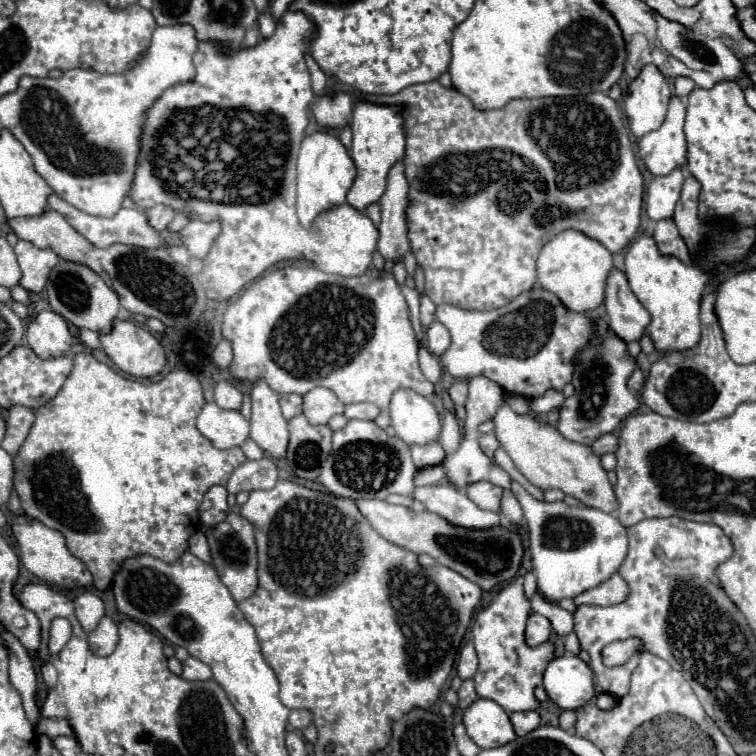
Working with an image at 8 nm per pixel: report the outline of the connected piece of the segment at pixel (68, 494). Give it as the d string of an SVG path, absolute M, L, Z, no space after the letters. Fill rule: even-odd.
M76 354L74 356L74 368L72 368L68 380L64 382L62 390L58 392L58 396L52 402L48 402L46 406L36 410L34 426L32 426L26 442L22 444L20 452L14 456L14 490L18 492L18 498L22 502L22 512L30 520L36 520L36 522L40 522L52 530L58 530L66 538L68 550L86 564L86 568L94 576L94 586L100 592L110 588L116 572L120 570L120 564L126 558L148 554L148 556L160 558L164 562L176 562L188 550L190 536L200 530L198 506L200 506L200 500L206 494L206 490L214 484L226 484L232 470L238 468L246 460L246 456L240 448L218 450L198 432L196 416L202 410L202 406L204 406L202 386L192 372L174 370L158 382L149 382L148 378L126 378L126 376L114 372L112 368L108 368L104 362L96 360L92 354Z

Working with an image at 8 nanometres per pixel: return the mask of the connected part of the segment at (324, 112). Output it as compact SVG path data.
M338 92L334 98L320 98L312 104L312 112L320 126L342 128L348 124L348 116L352 112L352 96Z

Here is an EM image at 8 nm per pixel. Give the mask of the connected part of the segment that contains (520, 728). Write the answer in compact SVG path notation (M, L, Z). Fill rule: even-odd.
M512 712L510 722L516 730L516 736L526 736L540 726L540 716L536 712Z

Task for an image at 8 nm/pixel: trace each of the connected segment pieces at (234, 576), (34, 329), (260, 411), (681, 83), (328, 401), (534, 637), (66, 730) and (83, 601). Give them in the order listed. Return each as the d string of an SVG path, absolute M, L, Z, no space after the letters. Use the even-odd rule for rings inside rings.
M230 512L224 522L220 522L214 528L202 528L210 542L212 562L216 572L220 574L220 580L228 586L236 602L246 600L254 594L258 580L256 580L256 544L254 544L254 526L244 520L238 512Z
M44 310L30 322L26 340L36 356L48 360L68 354L72 344L72 334L68 330L66 320L60 314Z
M264 380L252 388L252 418L250 438L276 460L284 460L288 448L288 426L280 412L280 396L272 392Z
M676 78L674 80L674 94L676 96L688 96L692 90L696 88L696 84L690 80L690 78Z
M314 388L312 392L304 394L302 400L302 414L308 418L310 424L328 424L332 416L342 414L348 404L342 404L336 394L328 388Z
M530 614L528 624L526 624L526 644L528 646L544 644L550 638L550 632L552 632L552 626L544 616Z
M40 718L38 726L36 726L36 732L38 734L48 734L50 738L74 734L66 718Z
M86 590L76 596L74 606L76 606L76 618L78 618L80 626L84 628L84 632L92 632L92 628L96 628L96 624L104 616L102 600L94 592Z

